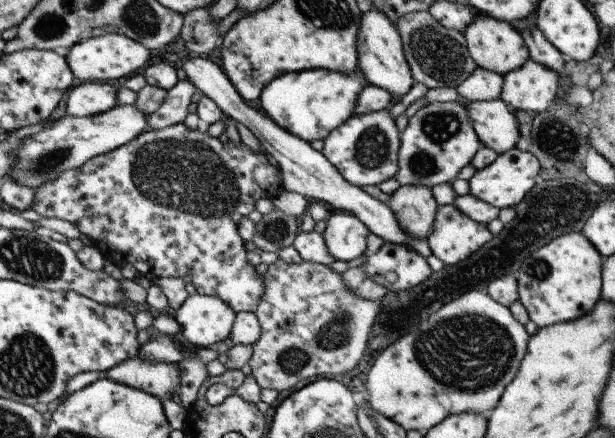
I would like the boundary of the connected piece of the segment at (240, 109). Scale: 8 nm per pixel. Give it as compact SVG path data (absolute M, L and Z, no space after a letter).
M187 53L182 61L181 68L187 73L186 78L201 90L203 95L208 96L218 104L225 118L244 124L257 138L261 150L269 156L280 170L282 187L285 191L300 194L308 200L327 202L327 204L340 211L351 212L368 228L369 232L379 236L384 243L412 248L424 259L432 254L425 239L410 237L400 229L388 204L379 202L360 187L348 183L336 171L336 168L329 164L321 151L315 151L308 142L277 126L256 105L253 106L245 102L227 80L226 74L215 63L207 60L206 57L200 58Z

